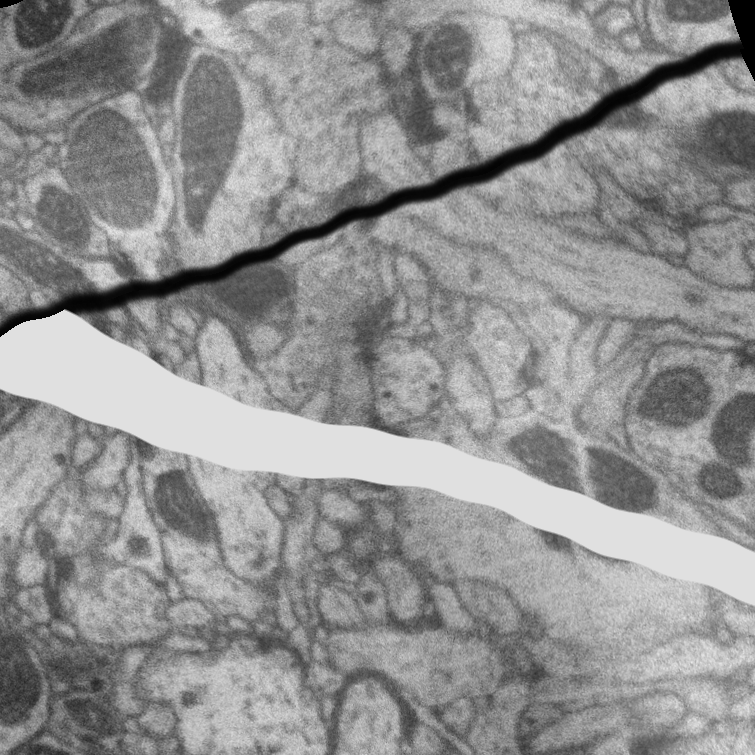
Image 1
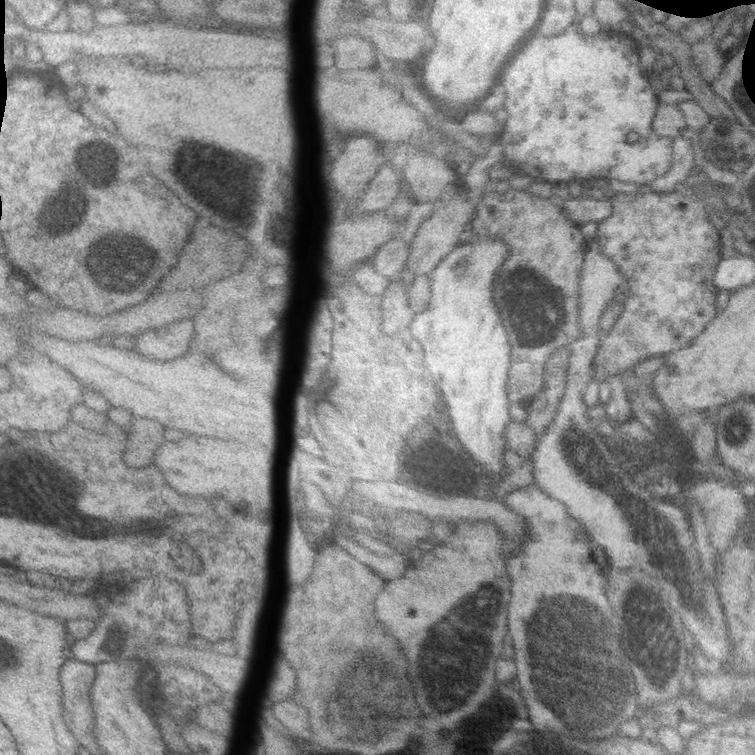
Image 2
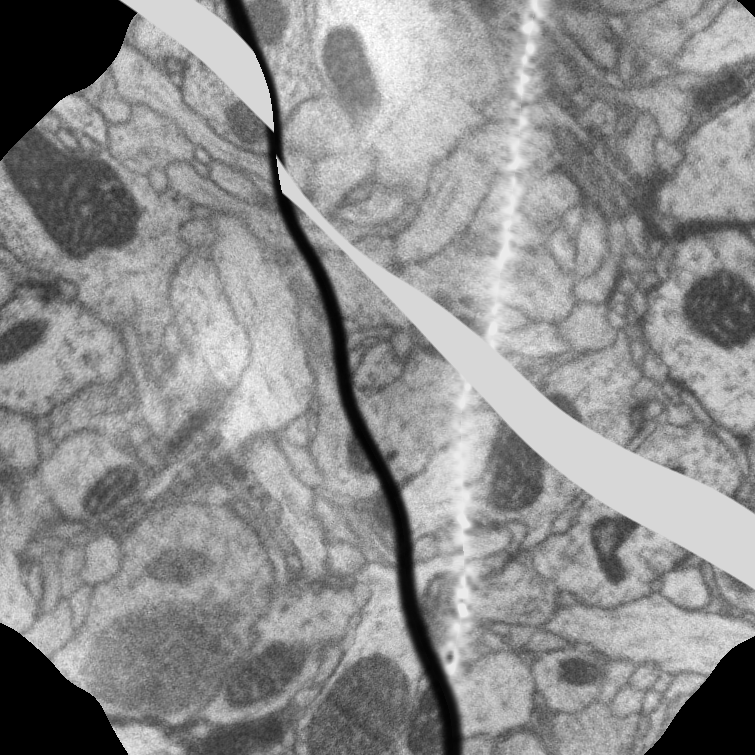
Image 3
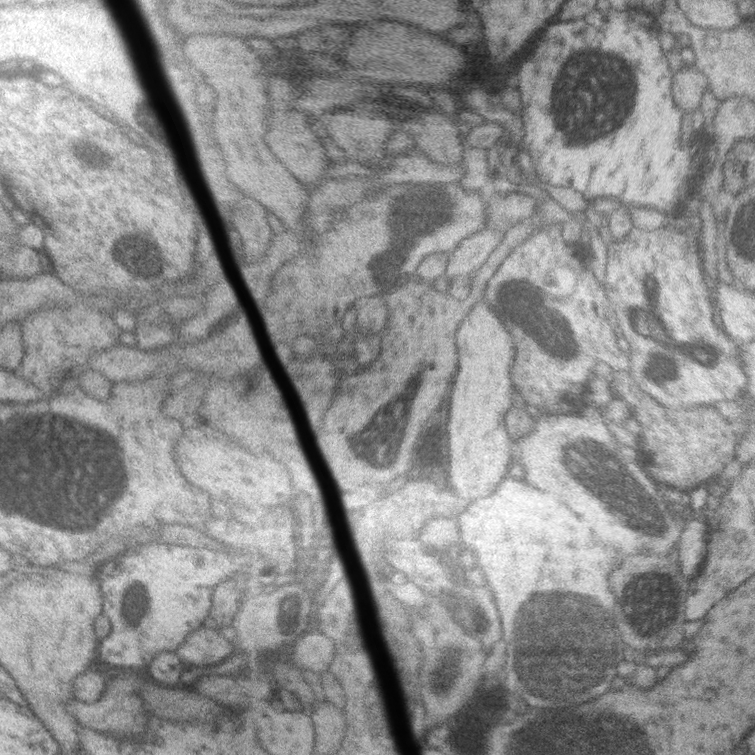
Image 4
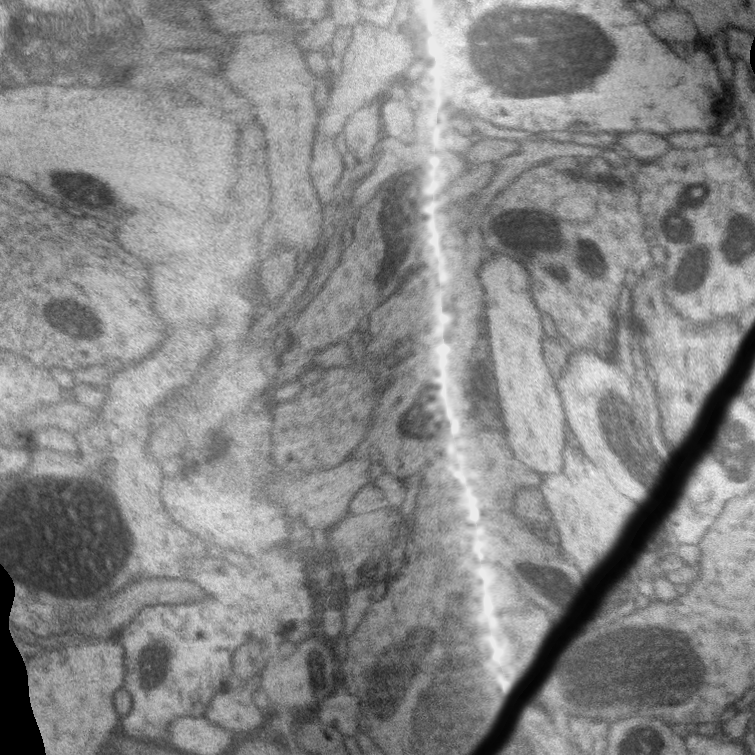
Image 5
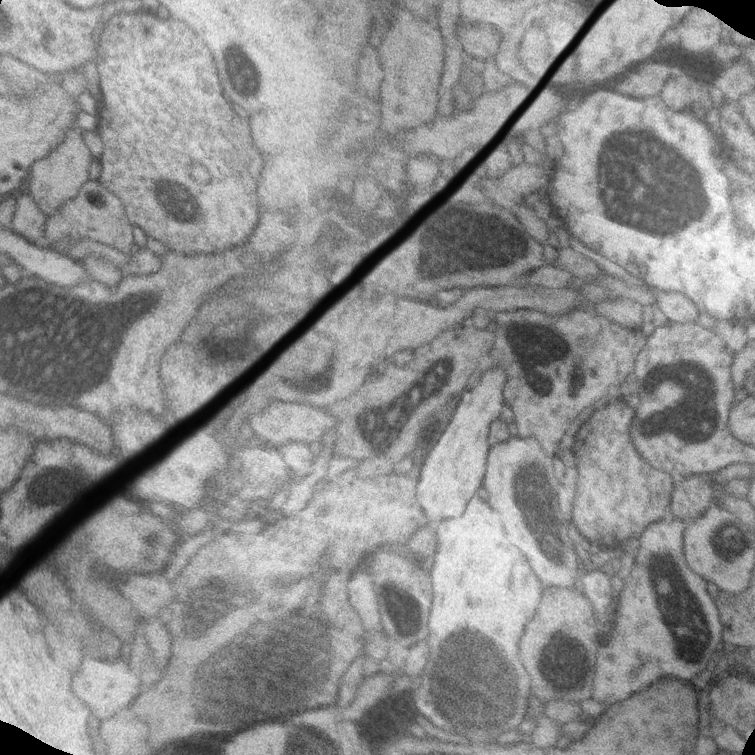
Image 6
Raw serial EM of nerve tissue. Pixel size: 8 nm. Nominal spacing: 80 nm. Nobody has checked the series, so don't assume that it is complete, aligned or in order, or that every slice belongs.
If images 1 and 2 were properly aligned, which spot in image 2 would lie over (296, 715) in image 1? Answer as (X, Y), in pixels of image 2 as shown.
(540, 103)

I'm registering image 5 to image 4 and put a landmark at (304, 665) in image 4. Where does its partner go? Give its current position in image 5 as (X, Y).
(342, 731)

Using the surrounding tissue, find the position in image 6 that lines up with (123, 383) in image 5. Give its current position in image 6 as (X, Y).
(192, 261)

